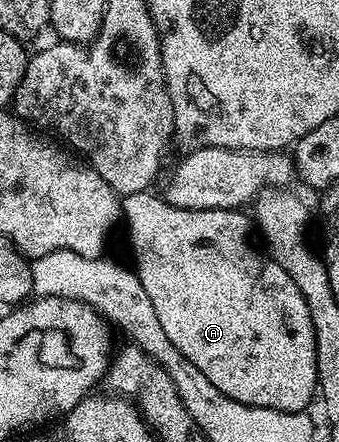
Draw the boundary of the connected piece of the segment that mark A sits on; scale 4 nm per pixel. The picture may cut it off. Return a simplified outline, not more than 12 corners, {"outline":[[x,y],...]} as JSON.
{"outline":[[121,198],[167,340],[219,392],[318,393],[303,292],[235,210]]}

